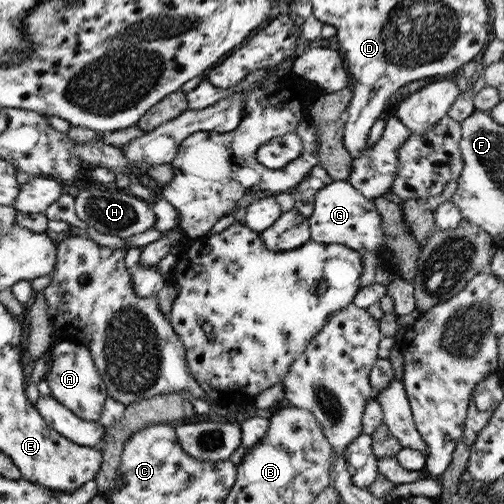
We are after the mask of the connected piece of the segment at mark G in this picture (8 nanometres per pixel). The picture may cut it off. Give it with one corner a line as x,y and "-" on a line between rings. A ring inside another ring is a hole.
331,181
317,189
313,210
307,217
310,240
323,244
343,244
353,251
363,254
366,250
376,252
377,262
383,261
399,270
389,248
383,246
381,216
373,201
361,196
347,181

